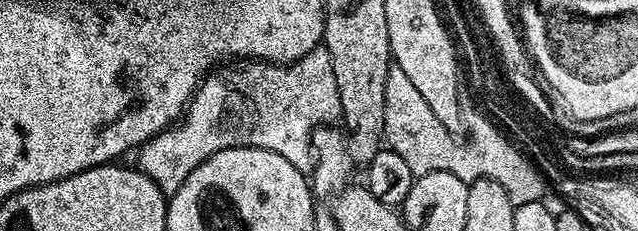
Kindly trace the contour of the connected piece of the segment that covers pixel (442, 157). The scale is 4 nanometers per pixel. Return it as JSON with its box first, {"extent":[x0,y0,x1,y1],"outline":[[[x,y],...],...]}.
{"extent":[383,67,549,205],"outline":[[[393,67],[387,72],[383,128],[385,145],[397,155],[401,155],[405,163],[409,163],[411,173],[420,175],[447,171],[468,183],[488,177],[505,187],[505,195],[509,195],[515,205],[543,201],[543,192],[549,185],[539,166],[522,148],[512,144],[490,120],[487,121],[479,121],[472,127],[471,142],[468,145],[458,145],[455,142],[456,134],[446,129],[437,119],[437,115],[429,111],[429,103],[425,103],[425,99],[421,99],[421,94],[417,92],[417,87],[413,87],[413,83],[405,79],[405,71]]]}

